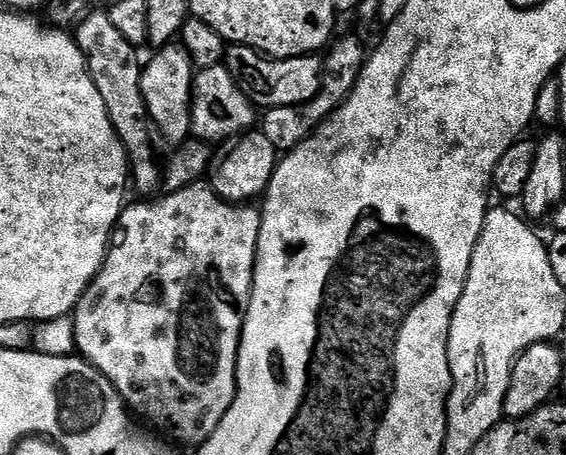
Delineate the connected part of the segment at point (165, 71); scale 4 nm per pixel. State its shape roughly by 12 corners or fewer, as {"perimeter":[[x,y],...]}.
{"perimeter":[[179,44],[152,51],[141,72],[156,133],[190,137],[195,67]]}

